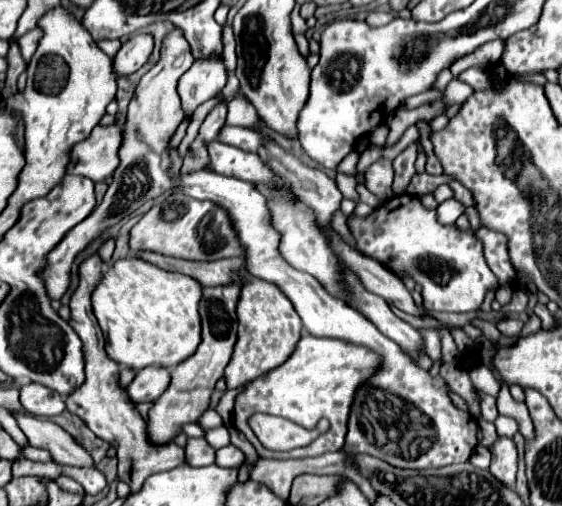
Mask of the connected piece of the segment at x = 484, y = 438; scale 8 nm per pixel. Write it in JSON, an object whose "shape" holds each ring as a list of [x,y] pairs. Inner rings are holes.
{"shape":[[[479,422],[479,444],[481,446],[491,446],[497,440],[495,426],[491,422]]]}

